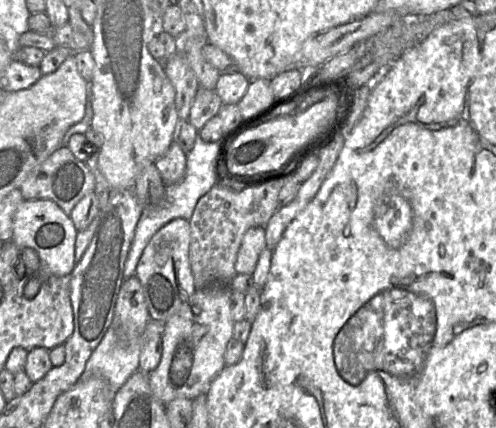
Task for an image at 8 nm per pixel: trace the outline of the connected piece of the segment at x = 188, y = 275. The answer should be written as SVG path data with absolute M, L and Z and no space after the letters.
M174 219L162 227L145 247L135 276L139 279L151 320L165 323L196 291L189 262L190 223Z

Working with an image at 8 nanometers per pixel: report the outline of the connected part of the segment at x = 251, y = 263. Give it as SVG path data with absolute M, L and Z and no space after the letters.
M252 227L245 232L234 265L238 274L253 274L259 255L266 248L265 239L264 227Z

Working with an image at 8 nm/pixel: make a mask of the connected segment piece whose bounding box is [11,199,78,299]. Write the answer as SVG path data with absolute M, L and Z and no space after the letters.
M25 200L19 205L13 217L11 241L17 246L33 249L40 260L38 275L31 278L24 287L25 298L34 298L38 294L43 280L48 276L70 277L75 266L77 233L71 218L51 200Z

